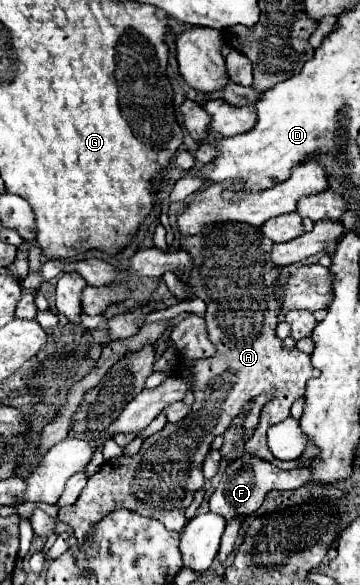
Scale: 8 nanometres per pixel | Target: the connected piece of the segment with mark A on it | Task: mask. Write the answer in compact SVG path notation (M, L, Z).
M209 224L203 228L199 236L183 236L181 238L181 250L189 252L193 258L193 268L189 272L189 284L195 288L197 298L209 300L207 302L207 328L209 328L209 338L217 348L217 354L207 360L197 360L195 364L189 364L185 360L179 362L179 368L175 376L189 378L195 388L195 404L191 414L177 422L177 424L167 424L161 432L149 436L141 450L135 456L121 456L115 460L109 460L103 464L103 468L89 478L87 486L81 490L77 502L69 510L61 510L61 522L69 524L79 540L79 548L85 548L85 542L91 536L91 528L101 520L103 516L111 514L113 510L127 508L131 512L137 512L141 516L155 518L165 524L167 530L181 532L183 524L187 524L185 510L193 500L193 494L205 484L203 476L203 460L211 450L211 442L215 436L223 434L225 428L231 424L231 420L251 402L251 398L259 394L269 394L273 392L273 398L265 404L259 428L255 430L253 438L245 442L245 452L249 456L259 456L259 460L267 460L281 470L291 470L297 466L307 464L307 460L313 458L313 454L303 454L301 460L297 462L281 462L277 460L269 448L267 448L267 428L289 418L291 404L305 394L305 382L315 376L315 368L311 364L309 354L299 352L297 348L285 350L283 342L277 338L275 328L277 328L277 316L279 316L279 296L275 296L275 280L279 280L279 268L271 264L271 248L273 240L267 240L259 228L251 228L251 224Z

